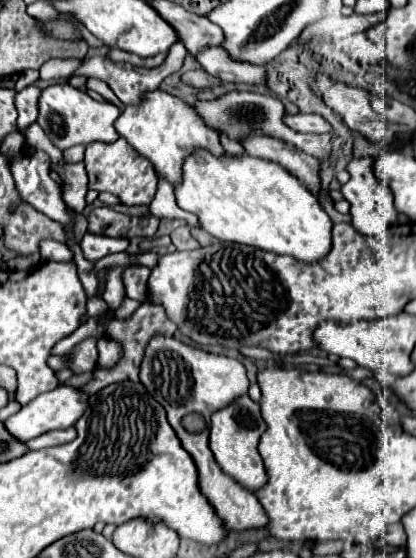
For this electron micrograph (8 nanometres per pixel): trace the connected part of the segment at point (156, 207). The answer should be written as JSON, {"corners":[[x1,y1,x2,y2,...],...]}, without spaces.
{"corners":[[159,176,159,184,157,184,157,194,149,206,149,212,155,214,157,218,179,218,185,220,191,228,199,228,199,220,195,214,185,212,177,206,175,202,175,194,173,194,173,186,171,182,167,182,163,176]]}

